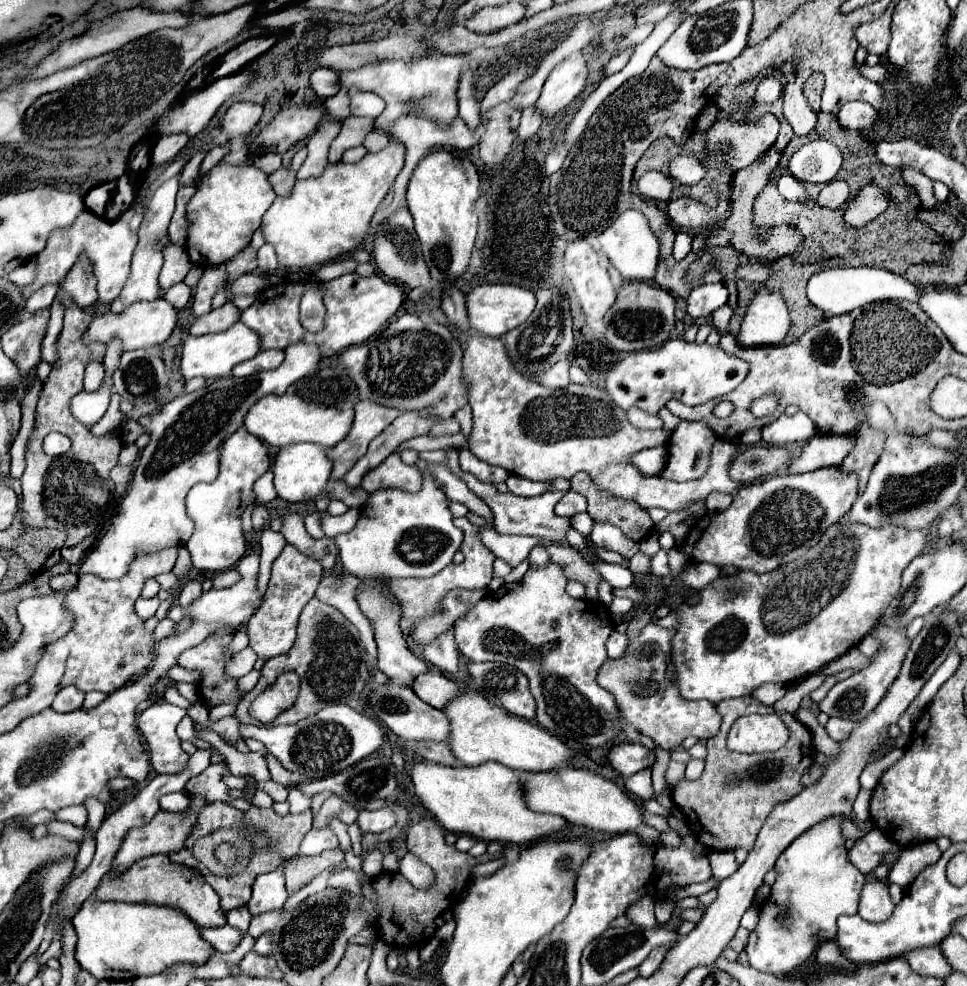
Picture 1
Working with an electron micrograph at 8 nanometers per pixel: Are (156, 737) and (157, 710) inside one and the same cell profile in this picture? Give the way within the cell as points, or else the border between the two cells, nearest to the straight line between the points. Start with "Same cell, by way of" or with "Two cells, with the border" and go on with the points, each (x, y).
Same cell, by way of (160, 733)

